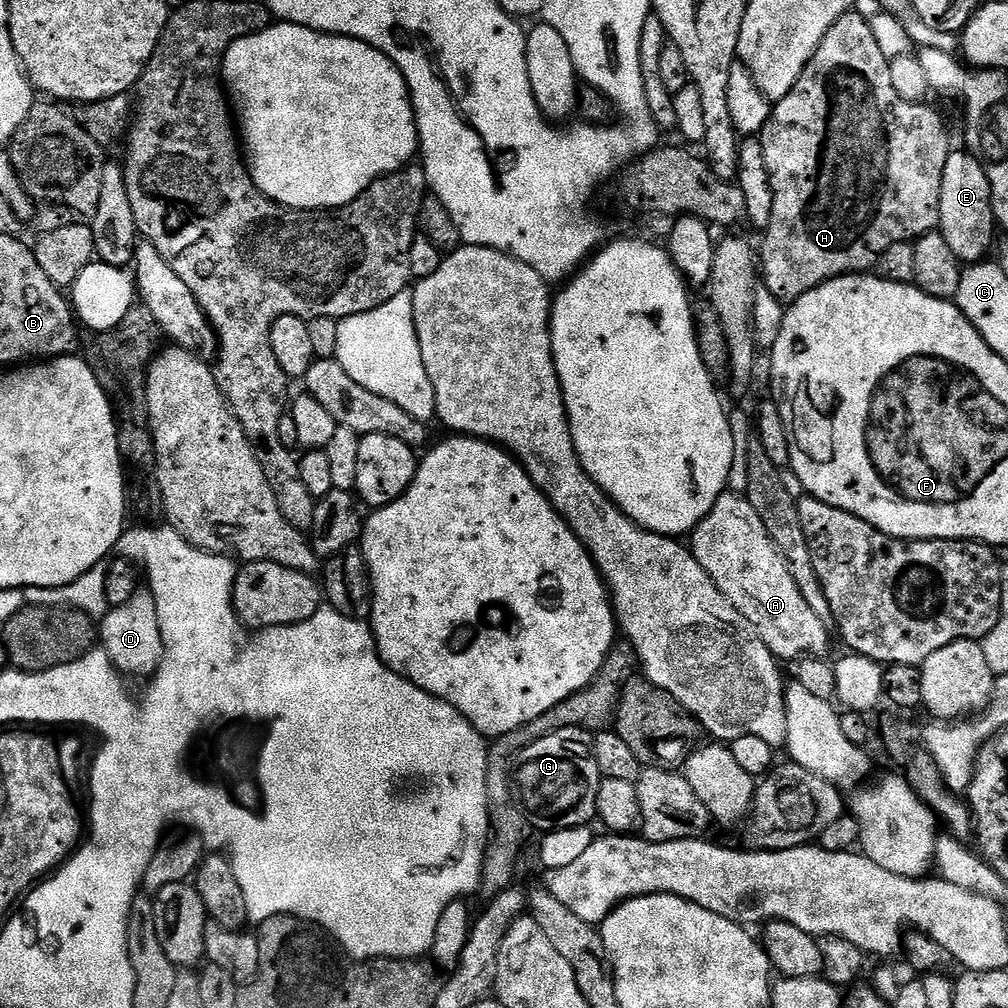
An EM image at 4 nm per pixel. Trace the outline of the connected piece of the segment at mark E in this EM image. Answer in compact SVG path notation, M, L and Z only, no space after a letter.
M967 150L949 151L940 180L940 225L938 231L946 238L952 255L965 265L979 264L985 259L988 247L997 239L995 216L992 215L992 182L985 165Z

